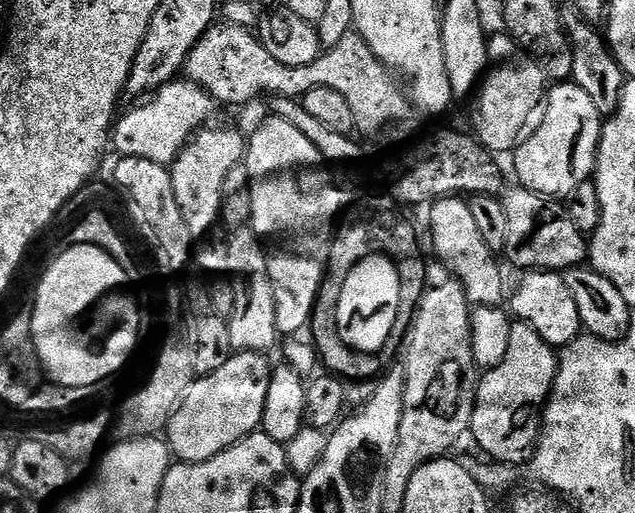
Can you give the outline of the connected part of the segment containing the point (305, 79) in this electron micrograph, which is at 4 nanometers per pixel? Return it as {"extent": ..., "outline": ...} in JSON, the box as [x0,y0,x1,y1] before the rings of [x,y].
{"extent":[185,23,413,134],"outline":[[[216,23],[188,55],[185,77],[201,86],[215,102],[223,104],[224,101],[227,105],[247,105],[263,96],[301,99],[313,91],[313,87],[329,87],[349,103],[353,123],[360,134],[382,134],[389,123],[406,122],[406,117],[413,113],[413,102],[400,78],[376,59],[362,35],[354,31],[335,46],[323,49],[313,63],[305,63],[305,67],[289,67],[277,63],[250,28]]]}

